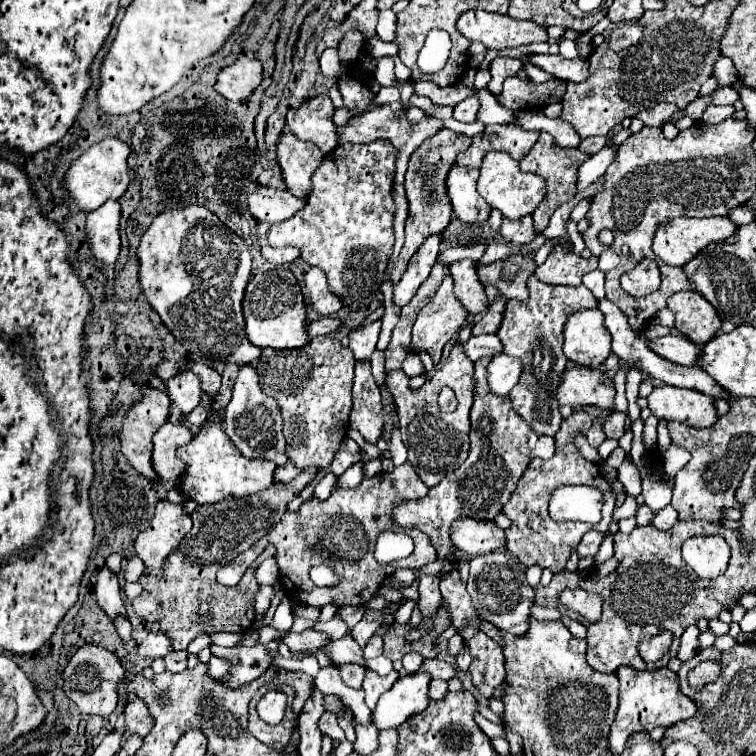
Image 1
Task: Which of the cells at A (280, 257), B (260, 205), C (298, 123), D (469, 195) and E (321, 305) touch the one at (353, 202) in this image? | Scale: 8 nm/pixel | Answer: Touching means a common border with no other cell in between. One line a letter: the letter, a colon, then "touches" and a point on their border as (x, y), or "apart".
A: touches (287, 246)
B: touches (292, 215)
C: touches (331, 150)
D: apart
E: touches (328, 285)

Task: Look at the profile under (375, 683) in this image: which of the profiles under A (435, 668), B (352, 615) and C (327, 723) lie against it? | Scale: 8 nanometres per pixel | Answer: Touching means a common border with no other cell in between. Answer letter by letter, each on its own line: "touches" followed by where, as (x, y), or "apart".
A: apart
B: apart
C: apart

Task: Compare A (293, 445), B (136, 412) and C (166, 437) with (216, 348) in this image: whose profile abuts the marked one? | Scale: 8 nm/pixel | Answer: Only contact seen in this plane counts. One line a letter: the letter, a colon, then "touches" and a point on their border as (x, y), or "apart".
A: touches (260, 357)
B: apart
C: apart

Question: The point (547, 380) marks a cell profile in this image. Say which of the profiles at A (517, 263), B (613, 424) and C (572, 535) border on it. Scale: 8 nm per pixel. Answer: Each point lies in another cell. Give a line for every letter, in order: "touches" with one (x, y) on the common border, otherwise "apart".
A: touches (527, 289)
B: apart
C: touches (559, 427)

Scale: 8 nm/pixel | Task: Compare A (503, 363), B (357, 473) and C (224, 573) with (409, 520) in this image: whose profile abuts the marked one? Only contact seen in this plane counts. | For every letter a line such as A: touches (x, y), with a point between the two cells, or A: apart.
A: touches (488, 385)
B: apart
C: touches (400, 501)

